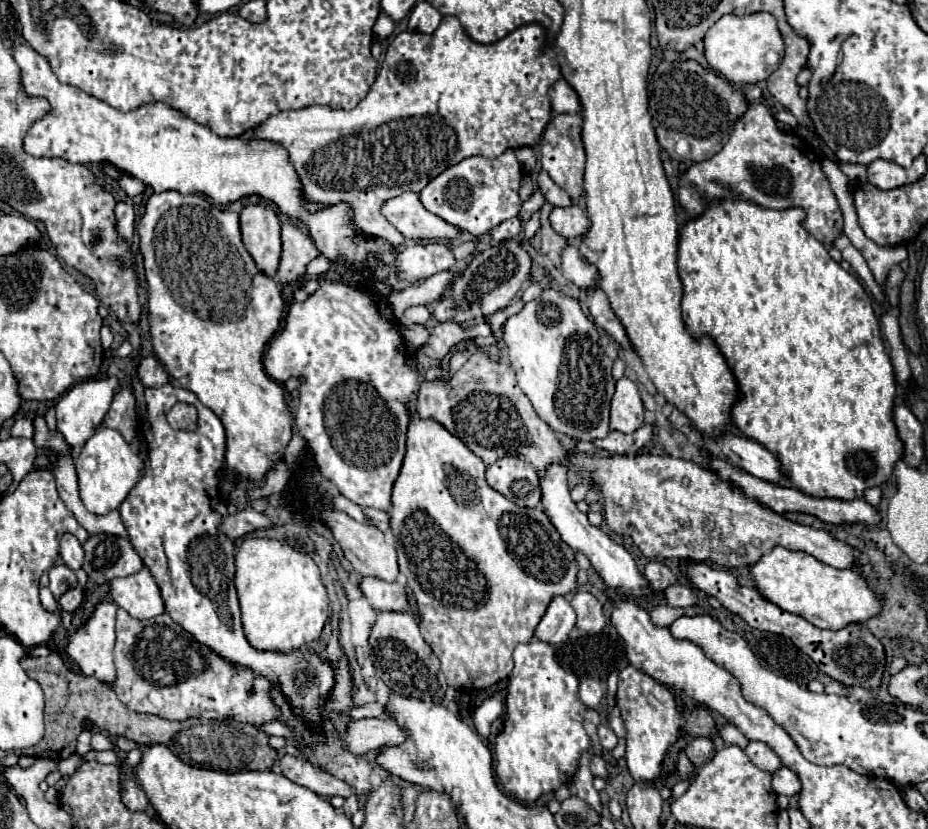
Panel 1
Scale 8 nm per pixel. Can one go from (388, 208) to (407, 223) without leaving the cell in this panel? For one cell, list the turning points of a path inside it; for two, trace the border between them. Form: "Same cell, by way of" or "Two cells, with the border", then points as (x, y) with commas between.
Same cell, by way of (410, 211)

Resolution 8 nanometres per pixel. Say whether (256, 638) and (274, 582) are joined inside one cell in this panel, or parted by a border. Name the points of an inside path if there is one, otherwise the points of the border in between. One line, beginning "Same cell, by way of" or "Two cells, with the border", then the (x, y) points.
Same cell, by way of (269, 610)

